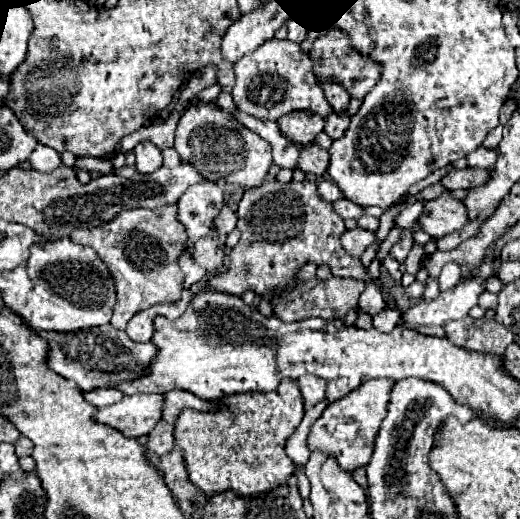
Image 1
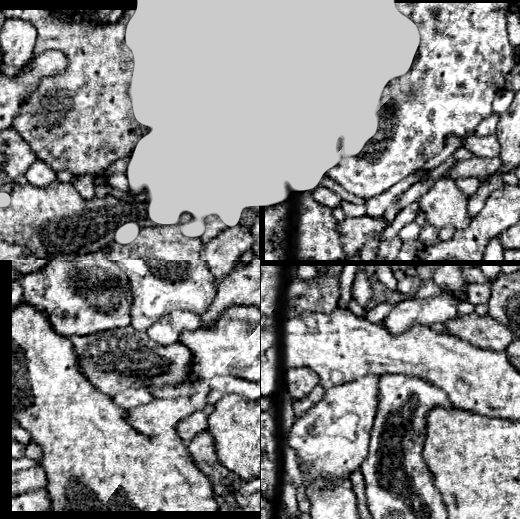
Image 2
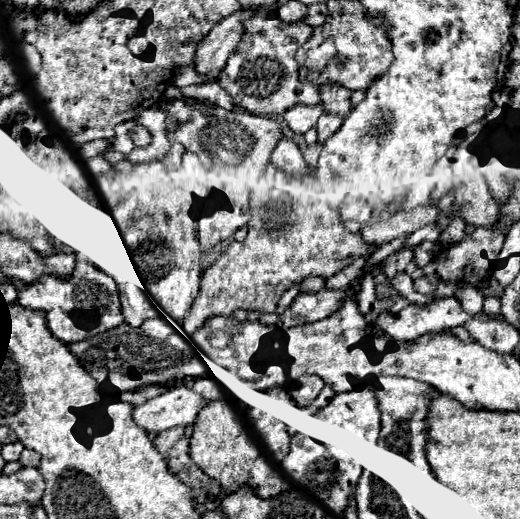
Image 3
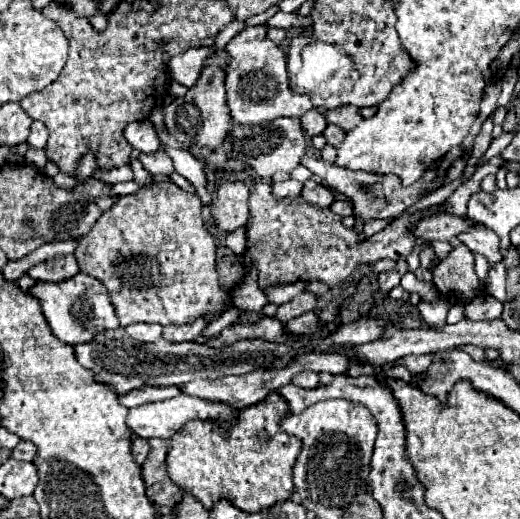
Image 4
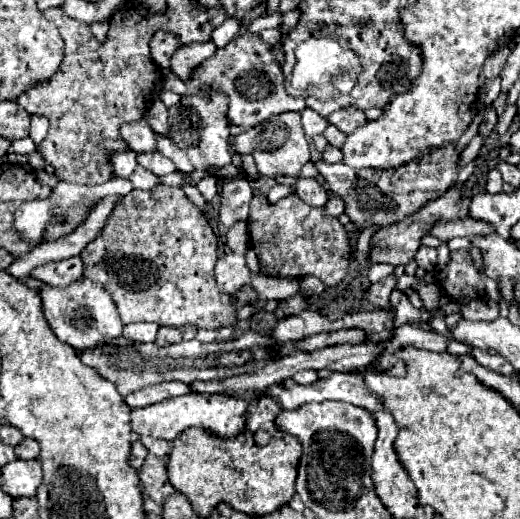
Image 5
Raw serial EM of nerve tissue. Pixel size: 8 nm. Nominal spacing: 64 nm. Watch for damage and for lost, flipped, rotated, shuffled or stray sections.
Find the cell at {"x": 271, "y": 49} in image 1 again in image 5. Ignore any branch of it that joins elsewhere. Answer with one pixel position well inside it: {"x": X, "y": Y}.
{"x": 247, "y": 70}

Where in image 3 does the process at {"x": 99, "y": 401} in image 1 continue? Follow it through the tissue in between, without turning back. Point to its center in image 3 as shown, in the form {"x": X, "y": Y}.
{"x": 143, "y": 395}

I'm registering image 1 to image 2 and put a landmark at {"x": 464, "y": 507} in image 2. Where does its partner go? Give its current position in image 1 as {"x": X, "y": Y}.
{"x": 467, "y": 512}

